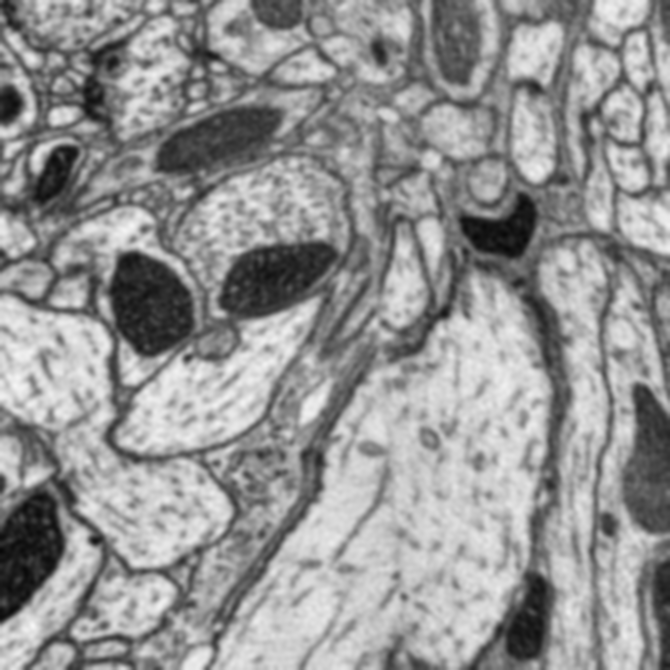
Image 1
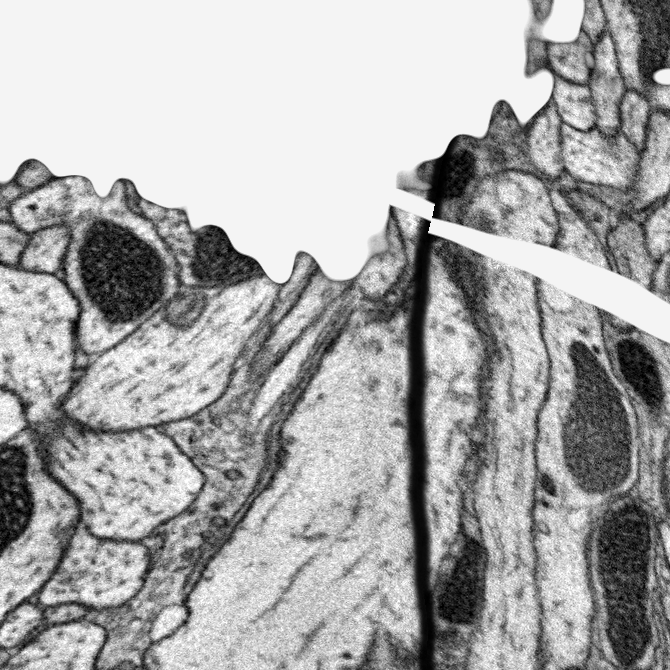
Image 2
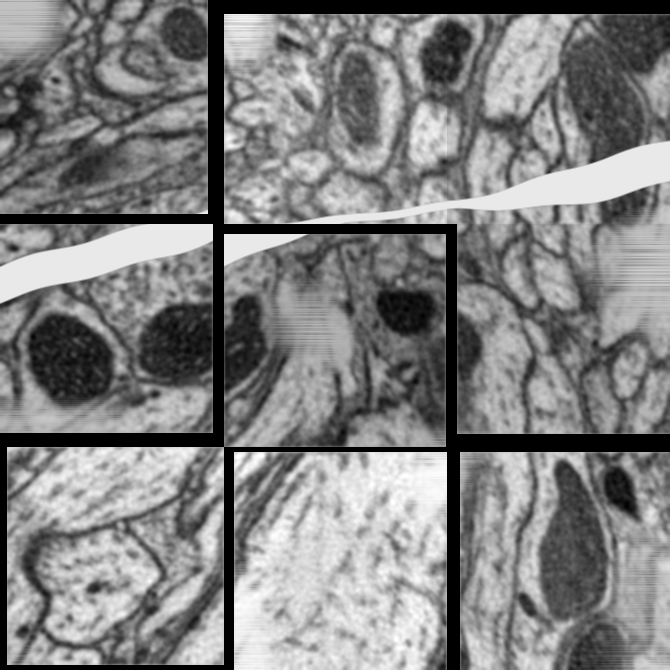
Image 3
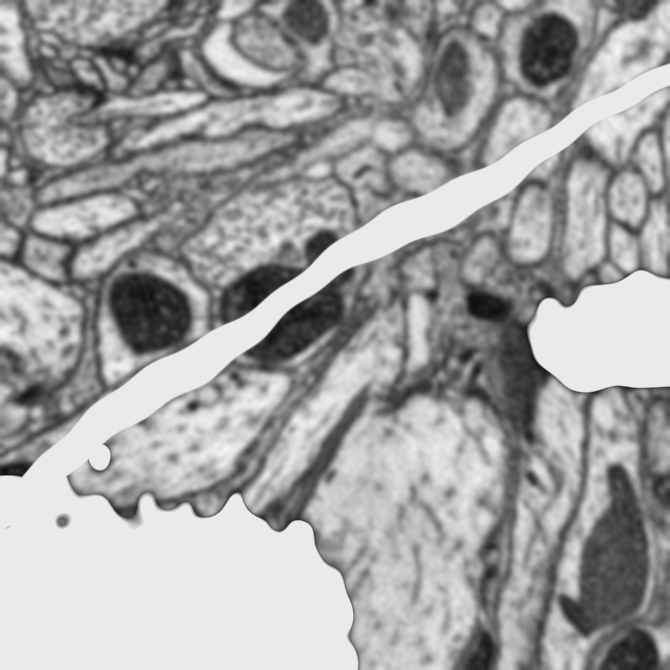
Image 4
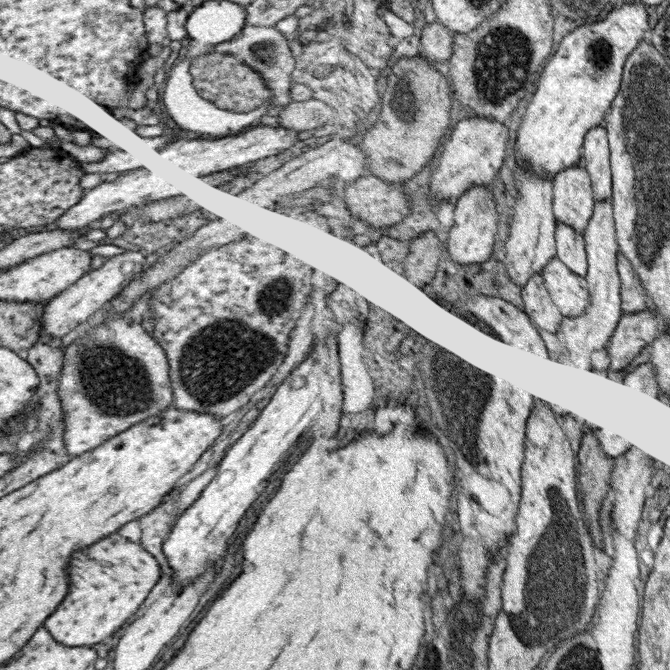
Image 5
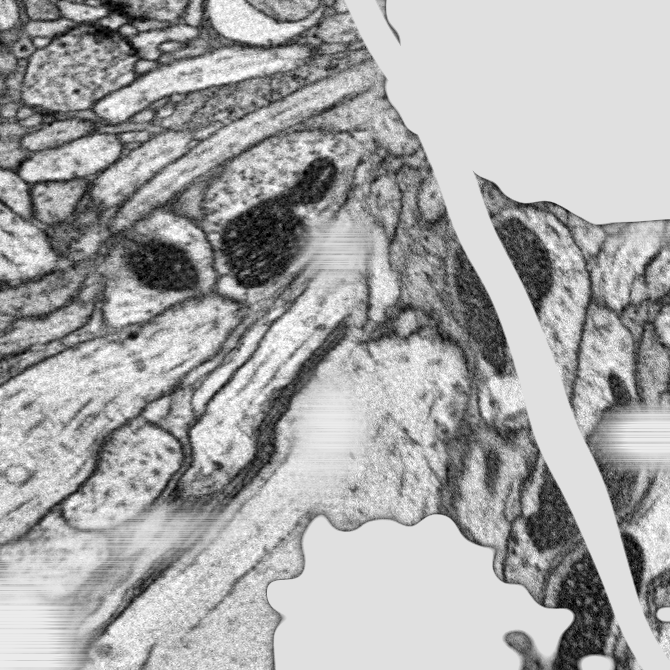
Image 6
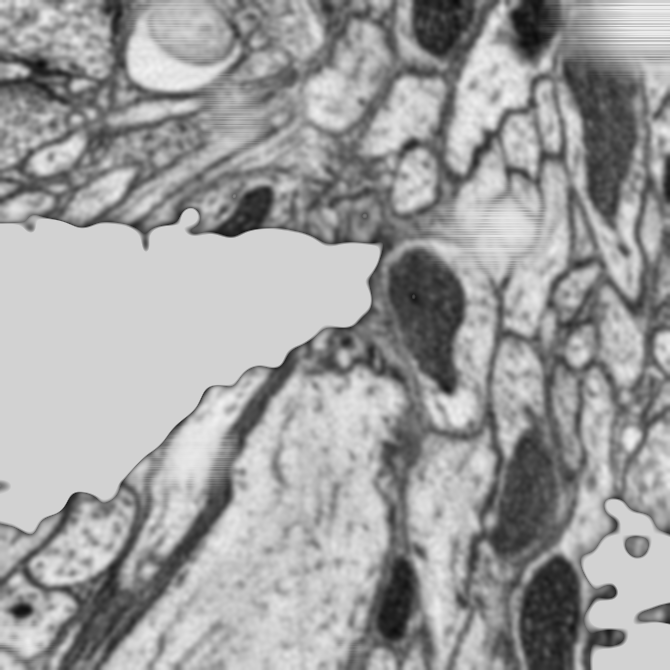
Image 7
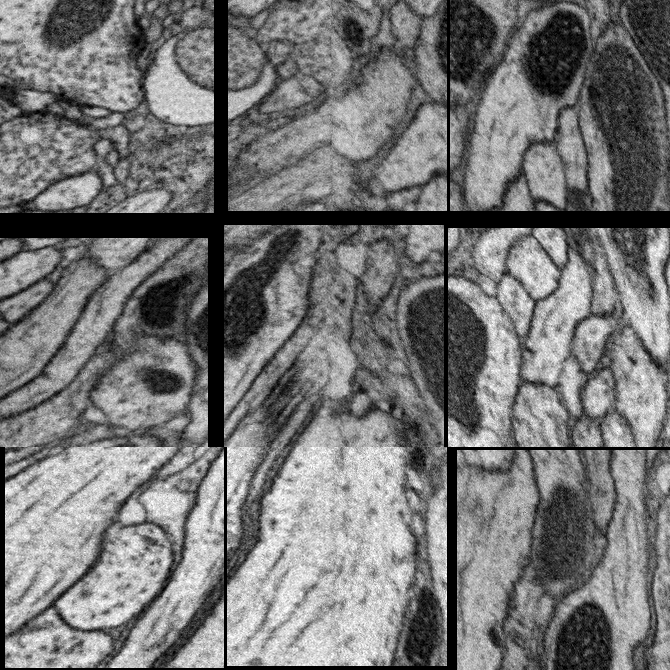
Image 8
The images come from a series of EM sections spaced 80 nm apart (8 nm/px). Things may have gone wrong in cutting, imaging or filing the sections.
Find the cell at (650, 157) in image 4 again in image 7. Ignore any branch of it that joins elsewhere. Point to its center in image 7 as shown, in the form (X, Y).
(546, 104)

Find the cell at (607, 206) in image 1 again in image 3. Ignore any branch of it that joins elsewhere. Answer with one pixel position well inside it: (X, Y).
(517, 276)

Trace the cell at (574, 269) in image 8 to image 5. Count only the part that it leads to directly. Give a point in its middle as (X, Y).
(585, 336)

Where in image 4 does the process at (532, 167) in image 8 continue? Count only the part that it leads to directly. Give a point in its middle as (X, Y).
(630, 201)

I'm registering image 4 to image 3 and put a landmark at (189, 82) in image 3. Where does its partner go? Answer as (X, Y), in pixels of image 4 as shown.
(306, 68)

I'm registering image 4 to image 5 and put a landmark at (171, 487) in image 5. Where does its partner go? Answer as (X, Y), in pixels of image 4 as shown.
(234, 458)

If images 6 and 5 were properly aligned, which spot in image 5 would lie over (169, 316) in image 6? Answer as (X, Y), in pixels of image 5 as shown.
(137, 440)

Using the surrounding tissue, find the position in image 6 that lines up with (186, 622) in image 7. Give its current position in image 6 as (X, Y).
(220, 575)

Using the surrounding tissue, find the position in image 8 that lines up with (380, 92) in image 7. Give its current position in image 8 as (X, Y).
(412, 121)

